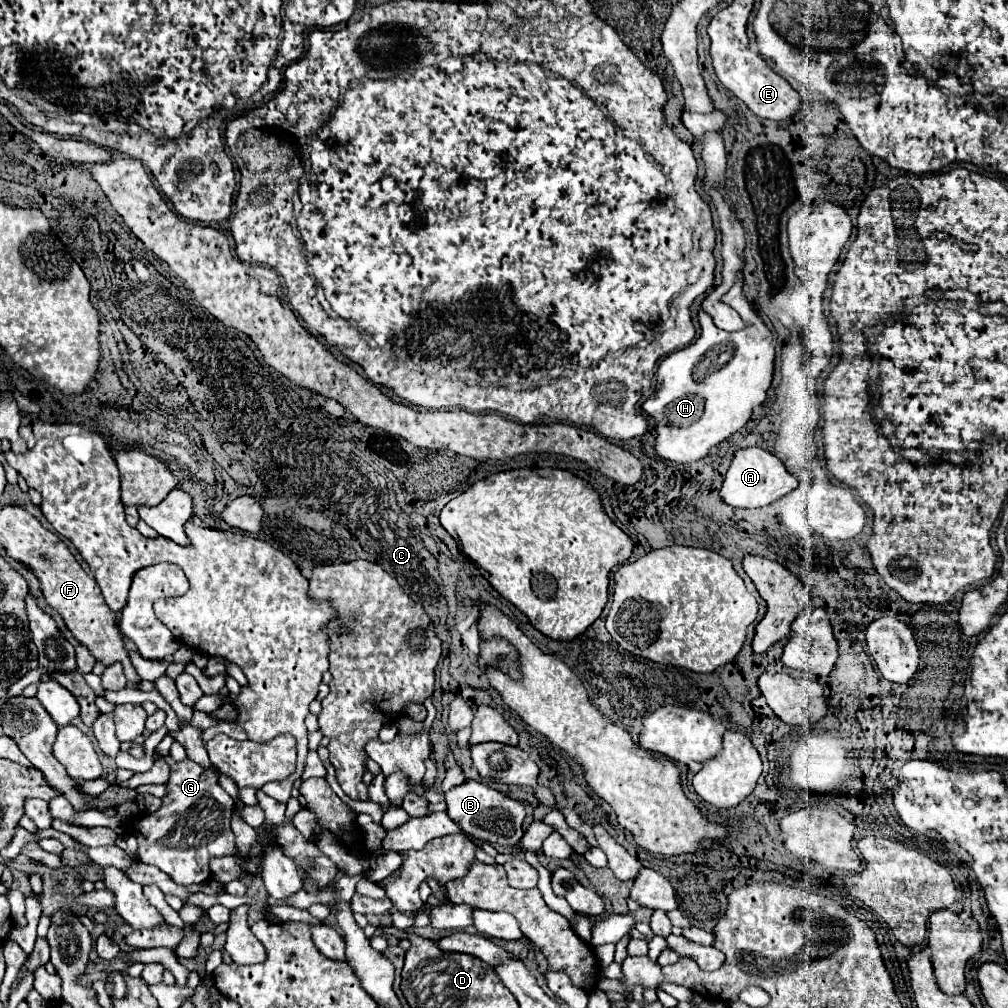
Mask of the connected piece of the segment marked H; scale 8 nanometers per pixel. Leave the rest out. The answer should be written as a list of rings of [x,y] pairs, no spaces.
[[[742,278],[722,300],[744,316],[746,326],[738,332],[718,330],[710,316],[700,310],[698,320],[702,332],[698,340],[660,362],[656,372],[658,390],[642,404],[644,414],[654,420],[654,452],[664,460],[688,464],[704,458],[712,446],[732,436],[750,420],[752,410],[766,400],[772,384],[772,336],[744,298]]]

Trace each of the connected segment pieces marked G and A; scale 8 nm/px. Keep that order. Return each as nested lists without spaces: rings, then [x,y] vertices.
[[[154,752],[154,762],[164,760],[170,766],[170,778],[166,782],[166,796],[158,812],[140,812],[128,822],[140,822],[138,862],[158,866],[176,884],[192,886],[210,878],[210,858],[222,858],[234,854],[234,834],[230,830],[230,816],[234,800],[218,784],[220,772],[214,766],[200,766],[186,758],[176,762],[170,754],[162,756]]]
[[[742,448],[734,454],[734,460],[726,472],[726,478],[720,488],[720,498],[736,508],[760,508],[782,498],[796,486],[798,478],[794,478],[774,454],[762,448]]]

